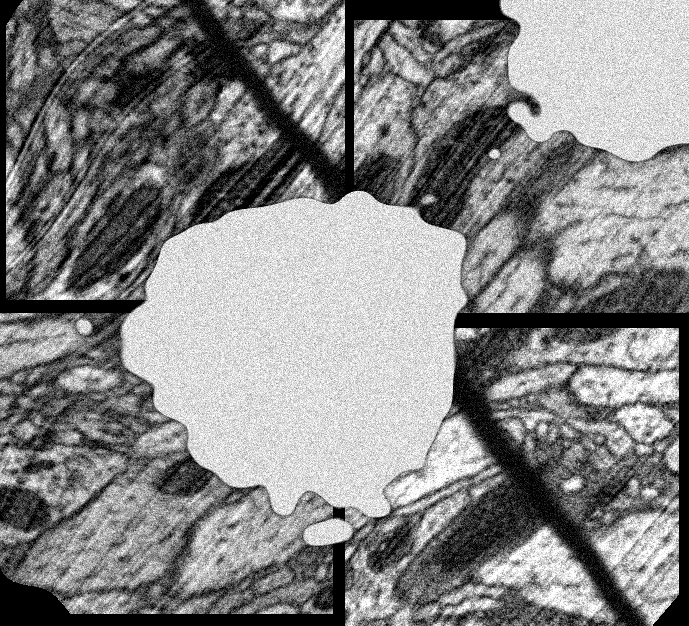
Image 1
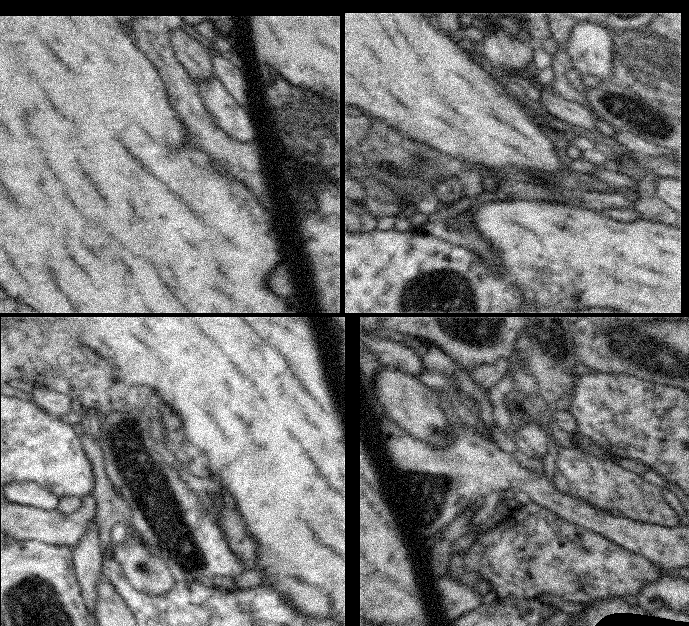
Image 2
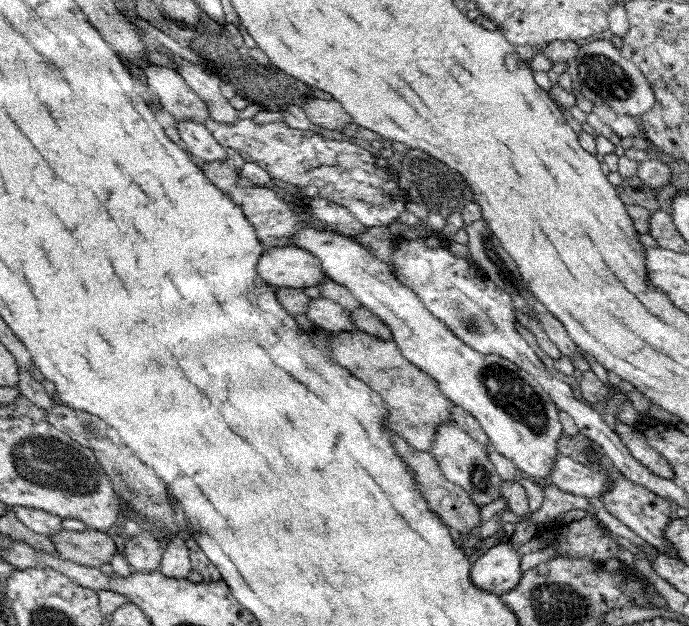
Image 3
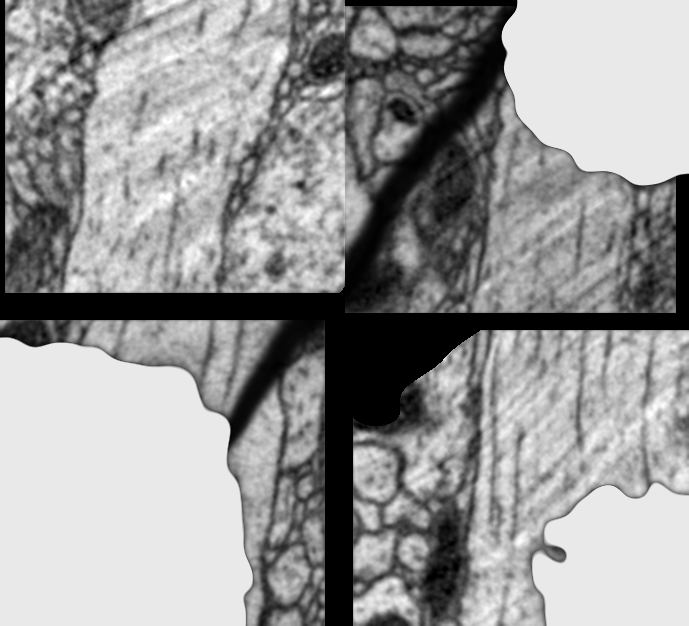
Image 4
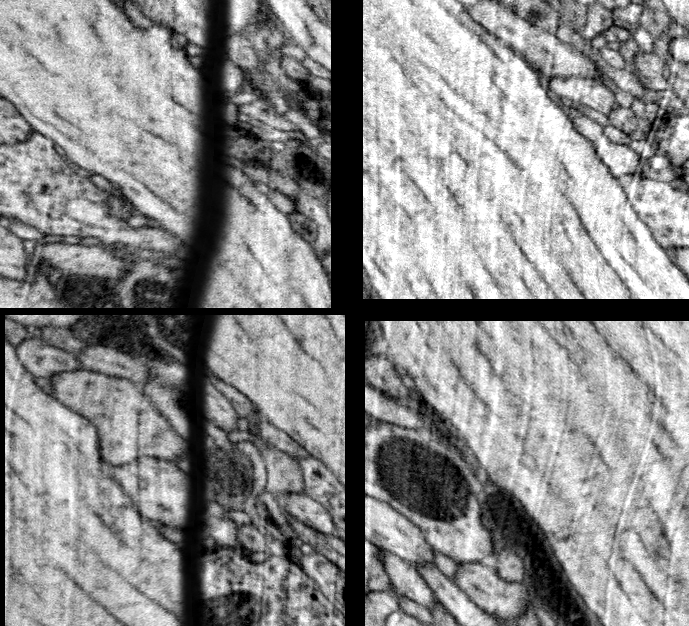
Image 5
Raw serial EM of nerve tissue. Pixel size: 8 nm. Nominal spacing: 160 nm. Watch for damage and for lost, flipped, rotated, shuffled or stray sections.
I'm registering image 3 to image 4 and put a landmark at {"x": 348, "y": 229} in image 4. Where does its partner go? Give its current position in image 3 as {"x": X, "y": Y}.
{"x": 374, "y": 417}

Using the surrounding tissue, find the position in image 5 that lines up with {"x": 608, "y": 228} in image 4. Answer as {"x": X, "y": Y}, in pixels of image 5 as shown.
{"x": 240, "y": 208}

